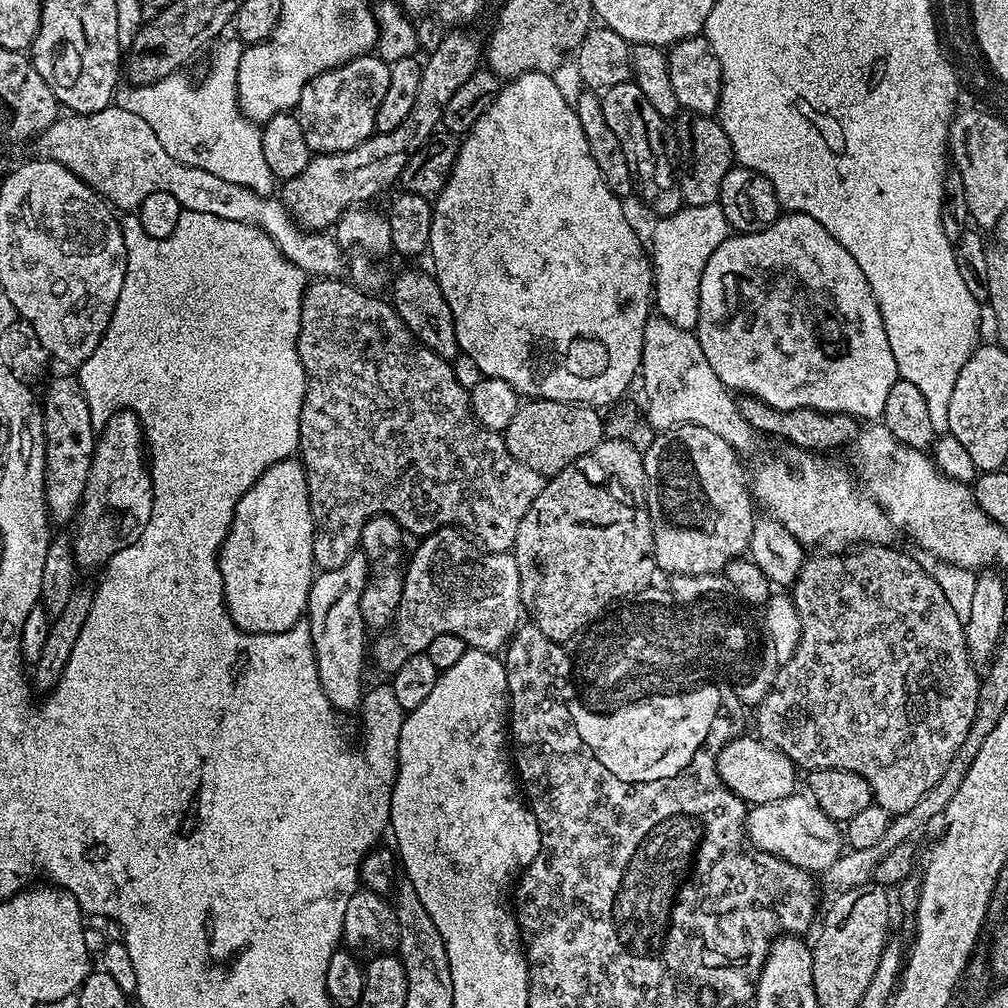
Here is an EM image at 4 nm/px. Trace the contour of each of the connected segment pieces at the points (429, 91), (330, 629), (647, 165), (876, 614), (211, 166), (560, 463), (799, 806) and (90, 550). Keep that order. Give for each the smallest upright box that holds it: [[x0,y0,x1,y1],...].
[[279,30,482,230],[306,551,370,713],[600,82,682,217],[755,543,982,814],[114,39,276,196],[503,400,606,478],[746,794,842,874],[72,410,152,569]]

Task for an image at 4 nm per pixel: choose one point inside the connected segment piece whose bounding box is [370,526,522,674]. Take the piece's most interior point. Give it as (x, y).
(452, 586)

